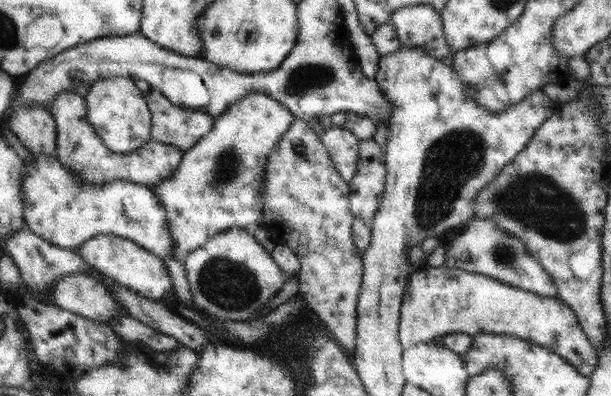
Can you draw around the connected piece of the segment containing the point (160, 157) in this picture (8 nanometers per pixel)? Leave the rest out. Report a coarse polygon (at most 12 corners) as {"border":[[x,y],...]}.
{"border":[[56,96],[57,160],[79,179],[151,188],[183,150],[153,140],[111,152],[87,120],[85,97]]}

